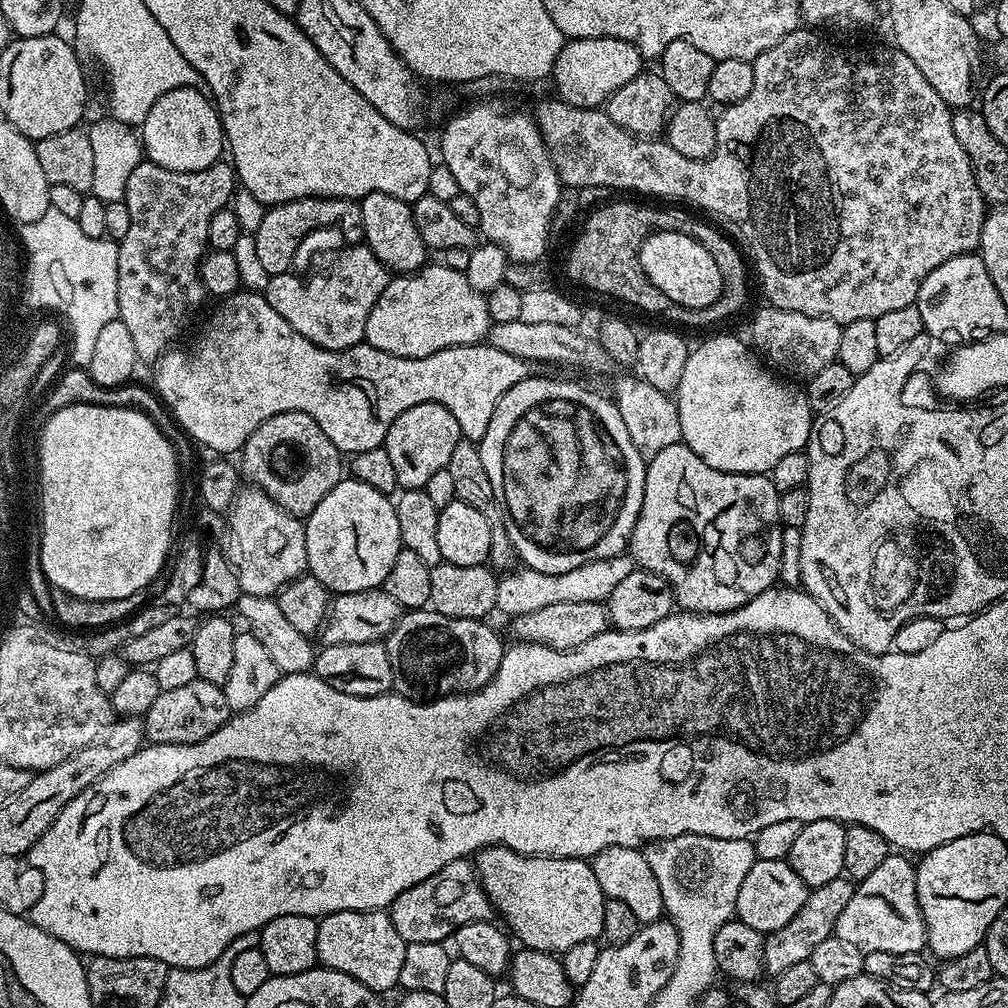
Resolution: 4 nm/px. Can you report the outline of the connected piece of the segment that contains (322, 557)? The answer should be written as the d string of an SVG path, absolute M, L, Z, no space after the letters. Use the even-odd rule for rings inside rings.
M342 478L338 486L334 486L334 490L330 490L330 494L326 494L326 498L314 506L312 513L304 520L304 533L308 572L332 594L381 587L402 547L395 503L385 493L374 490L374 486L366 486L351 478Z

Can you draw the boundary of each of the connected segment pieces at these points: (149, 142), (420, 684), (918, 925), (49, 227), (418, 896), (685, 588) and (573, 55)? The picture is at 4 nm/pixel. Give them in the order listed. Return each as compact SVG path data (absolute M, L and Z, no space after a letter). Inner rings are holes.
M179 88L162 94L150 106L150 114L146 114L142 152L158 166L166 166L166 170L193 172L214 166L226 152L224 127L215 103L198 88Z
M431 610L405 611L383 645L394 670L392 692L417 702L478 691L500 669L506 647L484 620L450 618Z
M889 854L886 862L870 874L870 878L859 881L854 890L854 898L846 902L846 910L838 914L835 936L842 938L842 942L850 942L858 946L860 952L885 952L886 954L914 954L924 952L926 937L924 934L924 919L922 910L918 906L918 890L916 889L916 864L908 861L904 854Z
M49 208L38 222L23 225L18 232L19 239L31 248L31 298L36 304L56 305L68 312L67 323L72 326L72 360L76 366L87 366L91 362L94 342L102 326L120 315L118 308L118 244L111 238L99 240L82 234L82 226L74 218L66 218L66 214L58 214L58 210Z
M467 859L451 860L438 874L430 874L418 886L410 886L394 898L390 909L394 922L394 930L402 934L405 945L418 942L447 941L458 926L466 926L466 922L492 920L494 909L488 896L482 890L476 869Z
M681 442L674 446L666 446L666 450L658 450L647 461L644 470L644 497L642 498L642 510L638 522L632 531L630 541L630 555L636 561L639 567L644 568L647 572L658 574L666 578L666 582L672 588L673 601L683 611L703 614L705 612L733 612L746 602L750 602L758 594L762 594L767 588L773 587L779 581L779 566L782 558L782 536L783 527L778 518L778 498L780 493L772 484L771 479L764 474L753 474L751 472L719 472L714 470L714 466L706 466L694 450L690 450L687 444Z
M599 36L568 40L558 54L558 62L552 67L551 79L556 80L559 99L574 108L600 108L608 103L610 94L626 86L645 67L646 58L634 46L622 38Z

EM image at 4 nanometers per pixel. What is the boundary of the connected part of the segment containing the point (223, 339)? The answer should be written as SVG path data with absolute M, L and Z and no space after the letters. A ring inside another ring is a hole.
M241 290L232 296L223 297L217 304L220 305L217 306L216 313L209 318L204 333L189 348L173 346L154 364L154 368L156 368L156 384L154 383L156 395L159 396L164 407L171 412L173 418L178 421L180 427L188 433L189 437L199 447L201 444L202 447L209 448L212 454L239 453L243 449L244 443L250 438L250 434L254 434L254 430L258 430L258 426L262 422L266 422L266 418L287 412L310 414L310 418L314 418L314 422L318 422L318 426L322 426L322 434L326 434L326 438L330 438L330 442L334 442L334 446L341 454L374 450L383 445L394 418L398 418L398 414L406 414L406 410L410 410L410 406L418 406L422 402L434 402L446 406L446 410L450 410L450 414L454 414L454 418L458 418L461 437L478 442L486 434L486 426L490 422L490 418L494 414L494 406L498 406L502 394L506 394L506 390L510 390L510 386L518 386L518 382L522 382L530 375L529 361L516 358L514 354L506 354L506 350L494 350L494 346L490 346L487 342L438 350L438 354L426 354L426 358L402 358L394 354L386 354L386 350L374 350L374 346L363 342L341 352L335 352L318 347L314 342L310 342L310 338L302 338L302 334L298 334L298 330L294 330L290 326L290 322L286 322L286 318L282 318L282 314L278 314L278 310L270 307L264 295L259 291Z

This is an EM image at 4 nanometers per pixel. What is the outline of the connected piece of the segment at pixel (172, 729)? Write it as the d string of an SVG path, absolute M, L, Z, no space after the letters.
M197 678L181 689L160 692L154 706L144 715L144 735L153 744L193 744L214 734L233 715L230 702L226 702L224 689L219 684Z

